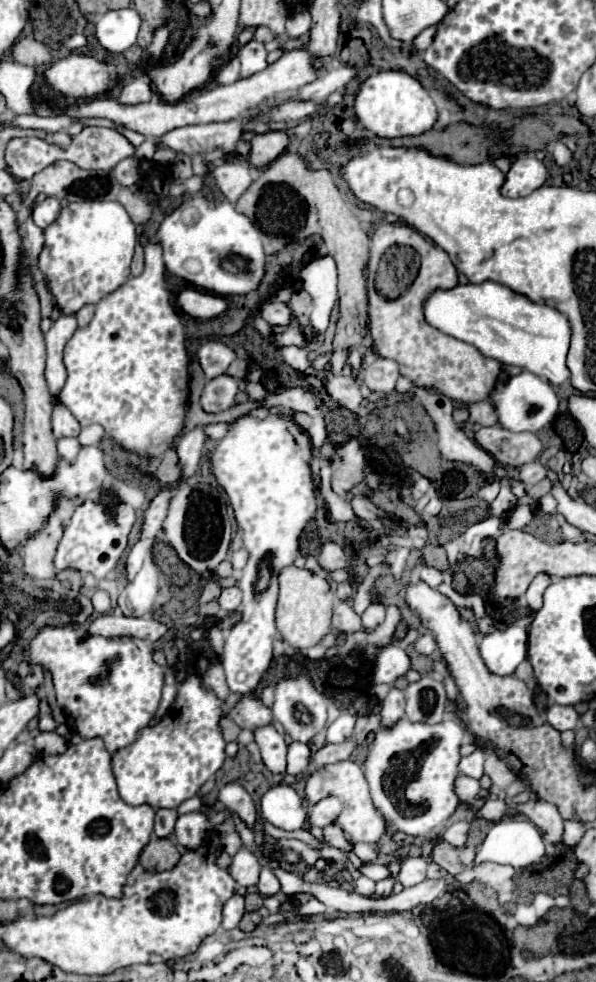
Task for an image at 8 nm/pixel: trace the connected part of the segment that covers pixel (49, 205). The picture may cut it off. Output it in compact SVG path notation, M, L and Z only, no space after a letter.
M45 198L33 208L31 218L39 228L47 228L49 224L53 224L53 220L57 220L59 212L61 212L61 202L57 198Z

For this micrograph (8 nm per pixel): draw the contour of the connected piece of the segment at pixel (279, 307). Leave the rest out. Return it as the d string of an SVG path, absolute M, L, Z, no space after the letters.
M263 304L261 306L261 316L269 322L269 324L289 324L291 318L291 308L287 304Z

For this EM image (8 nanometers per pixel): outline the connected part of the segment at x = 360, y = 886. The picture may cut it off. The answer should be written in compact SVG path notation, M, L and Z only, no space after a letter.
M361 876L359 880L355 880L355 890L363 896L371 896L375 892L375 882L369 880L367 876Z

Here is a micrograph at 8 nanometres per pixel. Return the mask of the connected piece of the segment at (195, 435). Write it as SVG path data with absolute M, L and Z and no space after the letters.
M195 428L191 432L187 432L181 442L177 444L175 452L179 456L179 466L183 468L181 470L181 480L183 482L189 482L197 468L199 468L199 460L201 460L201 452L203 452L203 444L205 444L205 434L203 434L203 428Z

